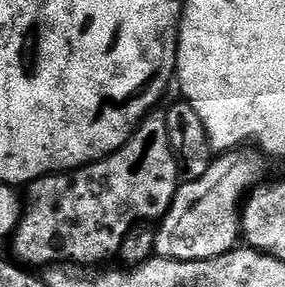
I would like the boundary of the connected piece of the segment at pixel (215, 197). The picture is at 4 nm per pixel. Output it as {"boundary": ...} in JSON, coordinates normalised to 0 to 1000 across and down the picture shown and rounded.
{"boundary":[[[877,516],[779,530],[716,613],[642,631],[589,739],[551,777],[544,889],[635,913],[712,913],[825,868],[842,843],[842,721],[881,666],[923,645],[930,561],[916,533]]]}

